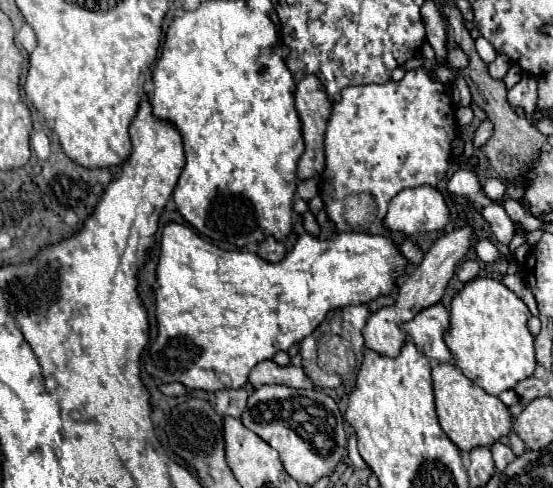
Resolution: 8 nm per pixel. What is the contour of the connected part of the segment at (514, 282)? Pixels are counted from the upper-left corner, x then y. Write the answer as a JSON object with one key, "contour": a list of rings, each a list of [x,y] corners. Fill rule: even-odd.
{"contour":[[[505,276],[503,278],[503,282],[505,282],[505,286],[511,290],[511,292],[515,292],[527,306],[529,306],[529,310],[531,310],[531,314],[537,314],[537,304],[535,304],[535,298],[533,298],[533,294],[531,294],[531,290],[527,288],[527,284],[521,280],[521,276]]]}

